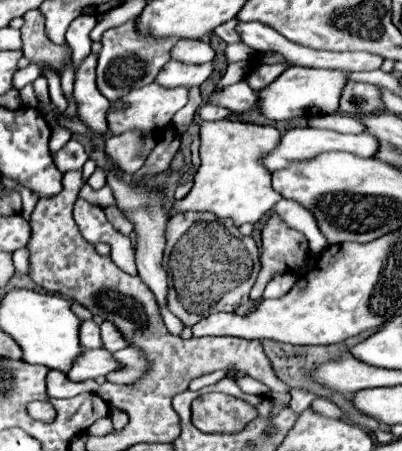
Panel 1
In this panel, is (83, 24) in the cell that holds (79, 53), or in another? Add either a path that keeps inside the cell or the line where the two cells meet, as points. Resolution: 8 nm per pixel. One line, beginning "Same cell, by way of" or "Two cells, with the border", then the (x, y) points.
Same cell, by way of (80, 39)

